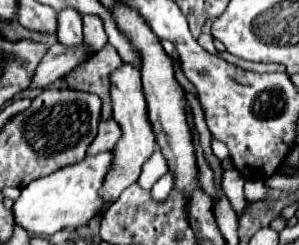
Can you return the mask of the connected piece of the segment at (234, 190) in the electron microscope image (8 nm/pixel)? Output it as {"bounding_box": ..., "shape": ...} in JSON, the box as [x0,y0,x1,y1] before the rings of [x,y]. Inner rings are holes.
{"bounding_box":[223,169,245,215],"shape":[[[225,169],[223,171],[223,189],[229,195],[229,201],[237,215],[243,215],[245,211],[245,195],[243,195],[243,175],[237,173],[237,169]]]}

